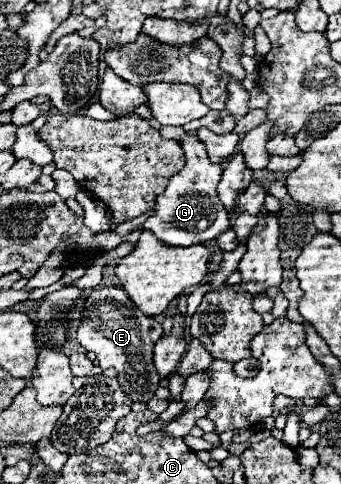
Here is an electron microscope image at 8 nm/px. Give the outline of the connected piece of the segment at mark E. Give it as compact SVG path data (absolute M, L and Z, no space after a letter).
M98 286L88 292L88 298L84 302L82 320L78 322L78 342L96 354L96 360L102 370L116 368L120 388L130 396L132 402L148 402L154 398L156 390L160 388L162 378L156 372L156 366L152 362L154 356L154 344L164 334L162 324L142 314L134 302L126 296L122 288L116 286Z

